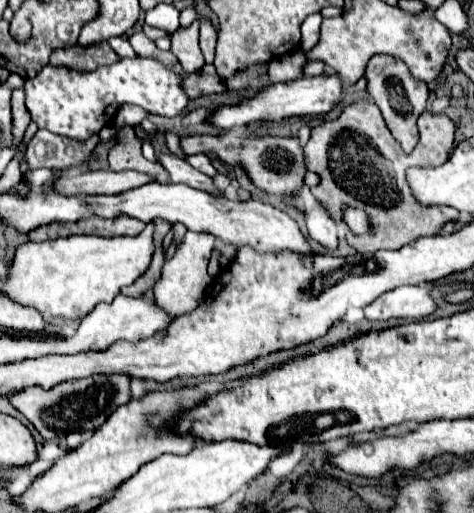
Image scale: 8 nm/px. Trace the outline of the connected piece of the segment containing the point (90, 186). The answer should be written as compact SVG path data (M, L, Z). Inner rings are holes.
M88 170L78 174L62 174L50 188L60 194L118 194L152 182L150 176L140 172L112 172L112 170Z

